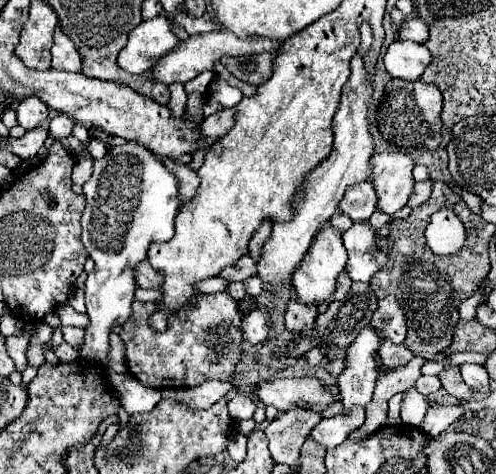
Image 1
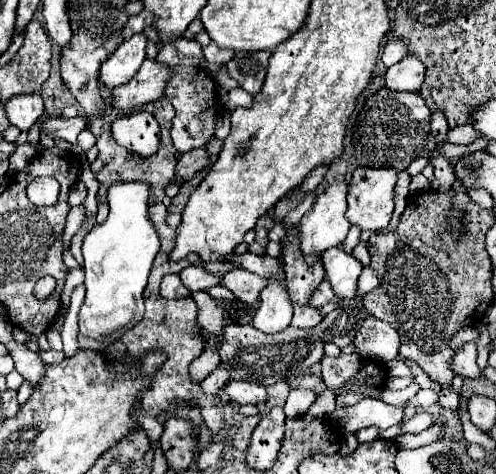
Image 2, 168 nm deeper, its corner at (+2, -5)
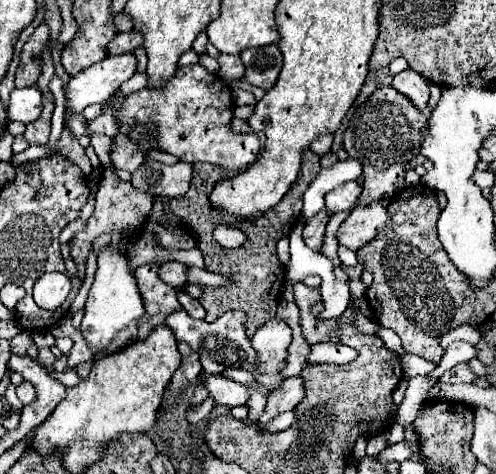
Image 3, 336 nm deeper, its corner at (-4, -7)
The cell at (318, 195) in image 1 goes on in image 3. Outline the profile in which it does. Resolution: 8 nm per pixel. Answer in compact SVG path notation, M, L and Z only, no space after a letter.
M273 316L255 332L251 342L259 356L259 372L255 374L255 380L269 390L275 390L283 382L283 376L279 376L279 368L283 368L283 360L287 358L291 328L285 320Z

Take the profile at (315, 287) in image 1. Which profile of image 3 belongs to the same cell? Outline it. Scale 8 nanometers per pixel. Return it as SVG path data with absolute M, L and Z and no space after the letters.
M345 182L325 194L325 210L329 214L349 210L357 204L361 192L363 192L363 186L359 186L357 182Z

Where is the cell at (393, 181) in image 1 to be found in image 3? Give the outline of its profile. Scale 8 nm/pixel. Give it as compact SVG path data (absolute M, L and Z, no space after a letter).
M381 198L369 204L357 206L339 226L339 232L337 232L339 244L351 250L359 250L369 240L379 236L391 220L387 208L389 208L389 198Z

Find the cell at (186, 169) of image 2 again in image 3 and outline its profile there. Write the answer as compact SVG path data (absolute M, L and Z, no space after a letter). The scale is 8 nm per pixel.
M147 160L139 166L133 174L133 186L155 196L169 196L179 198L187 192L191 184L191 170L189 162L177 162L173 166L161 164L157 160Z

